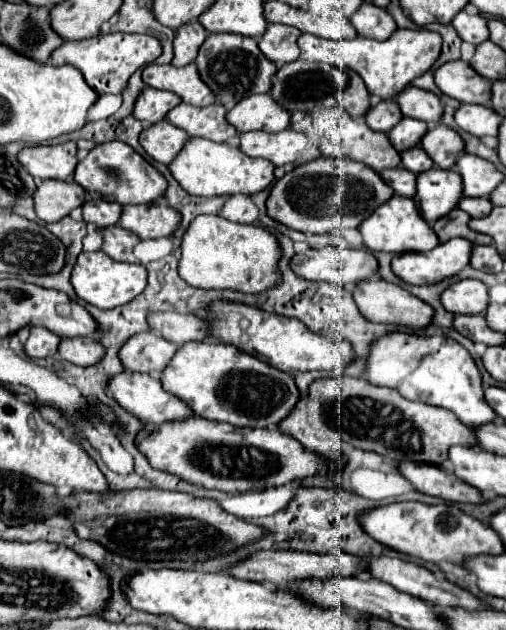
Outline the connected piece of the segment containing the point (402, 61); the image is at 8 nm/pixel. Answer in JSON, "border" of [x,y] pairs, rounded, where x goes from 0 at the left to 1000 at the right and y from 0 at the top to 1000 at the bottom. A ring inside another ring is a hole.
{"border":[[[785,48],[761,67],[745,67],[745,63],[729,63],[729,60],[713,60],[713,57],[706,57],[698,63],[642,63],[630,57],[599,54],[591,60],[591,76],[595,76],[599,95],[694,108],[721,127],[729,146],[749,152],[753,159],[777,156],[796,140],[804,140],[820,124],[836,121],[864,98],[868,86],[872,86],[872,70],[875,70],[872,54],[848,51],[848,48]]]}

